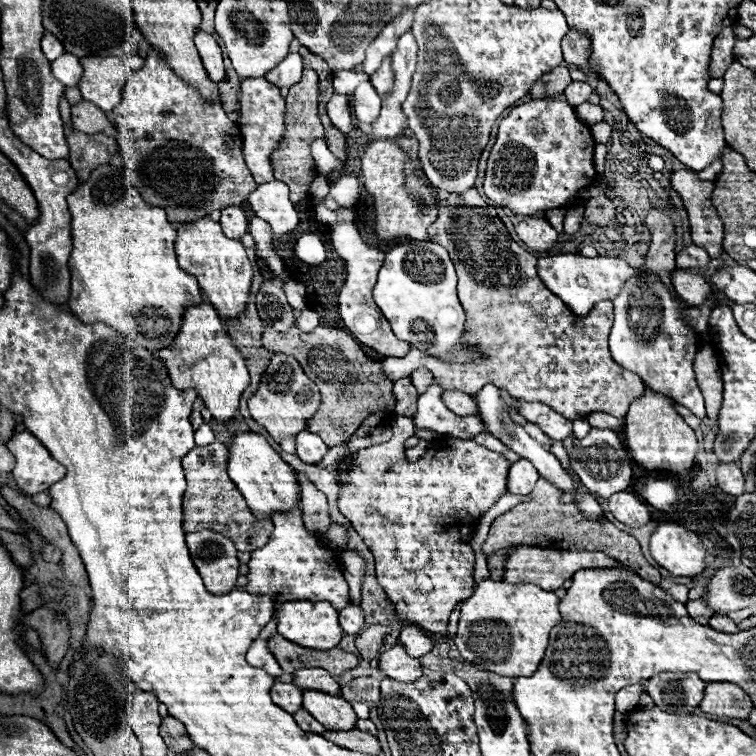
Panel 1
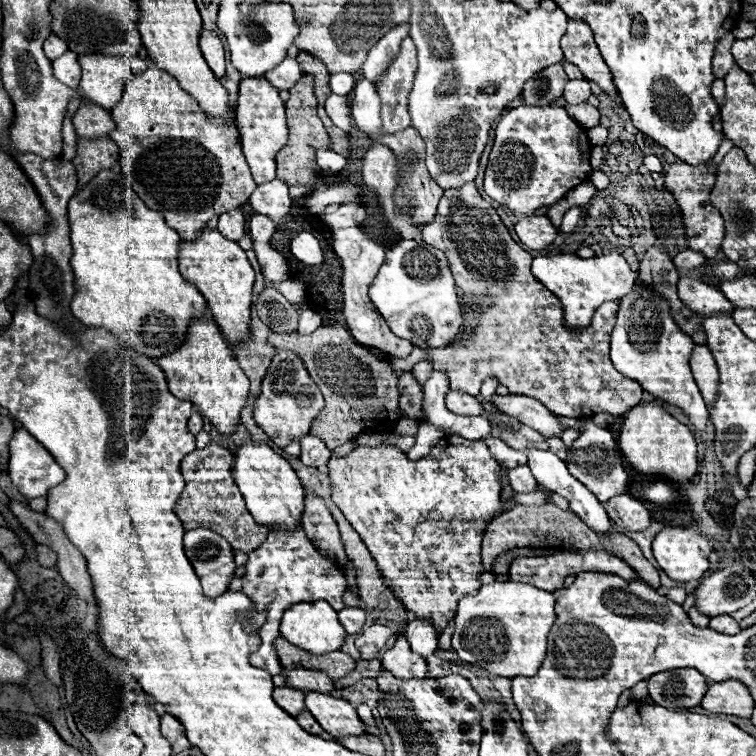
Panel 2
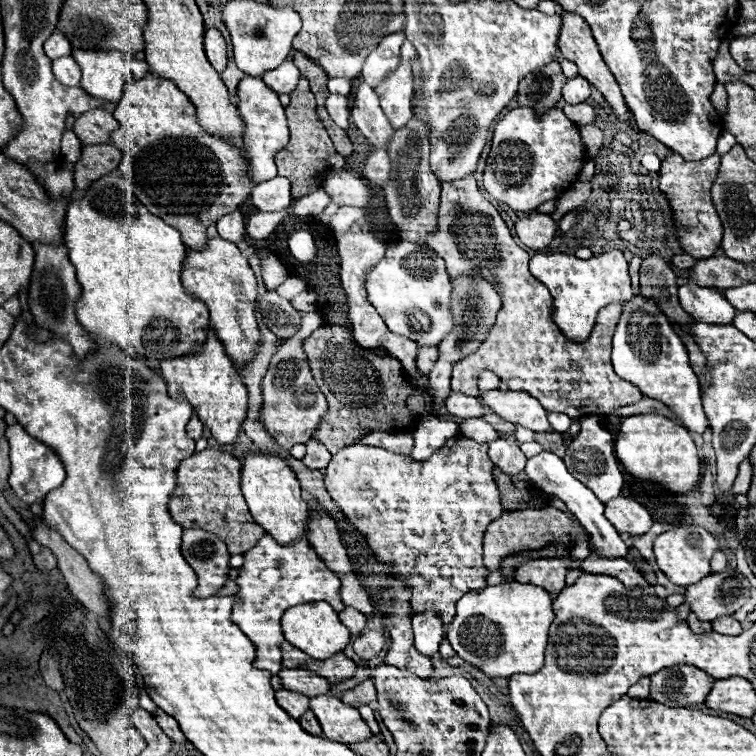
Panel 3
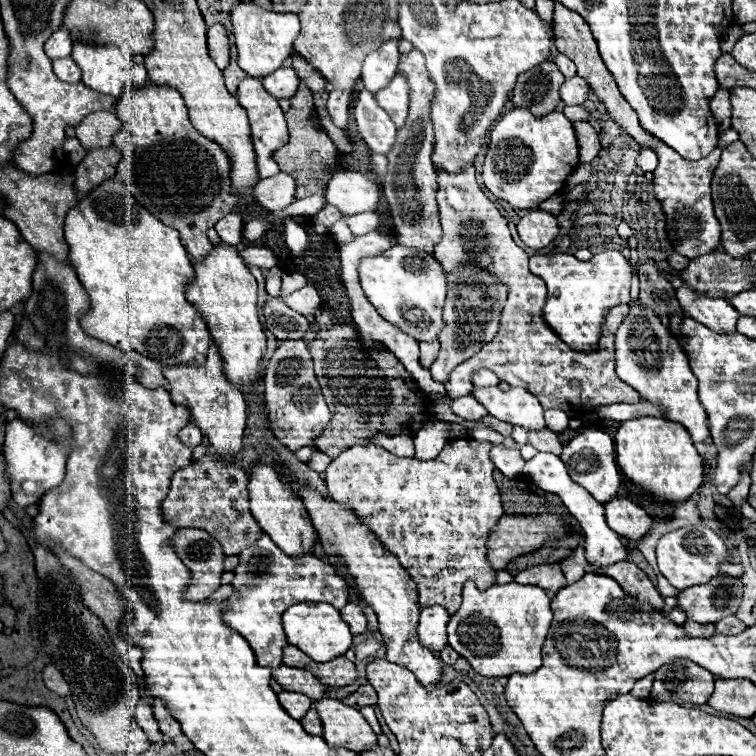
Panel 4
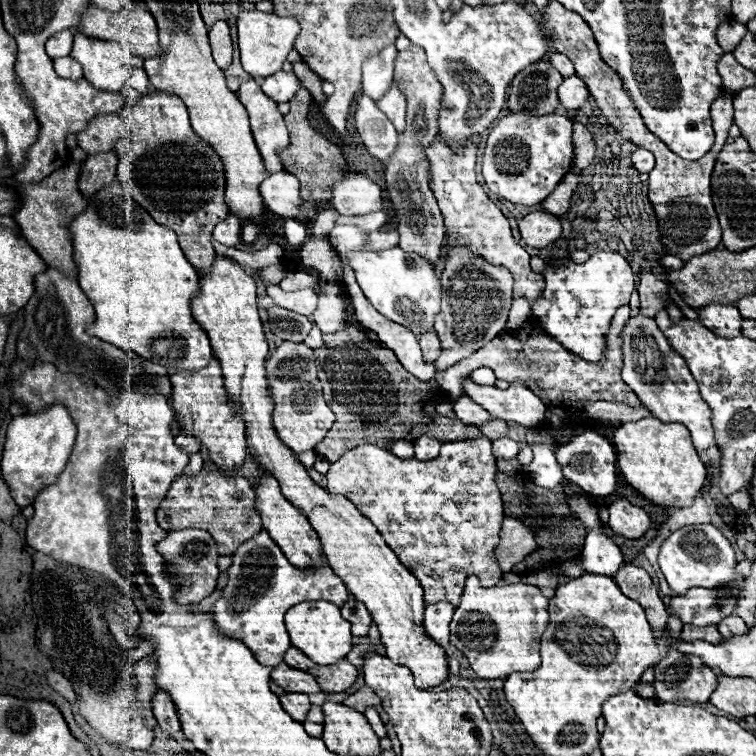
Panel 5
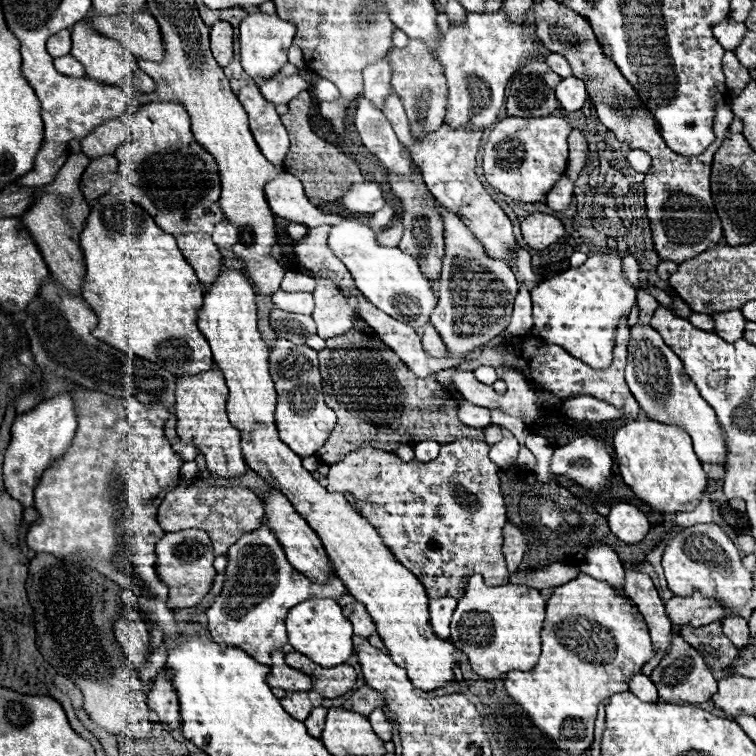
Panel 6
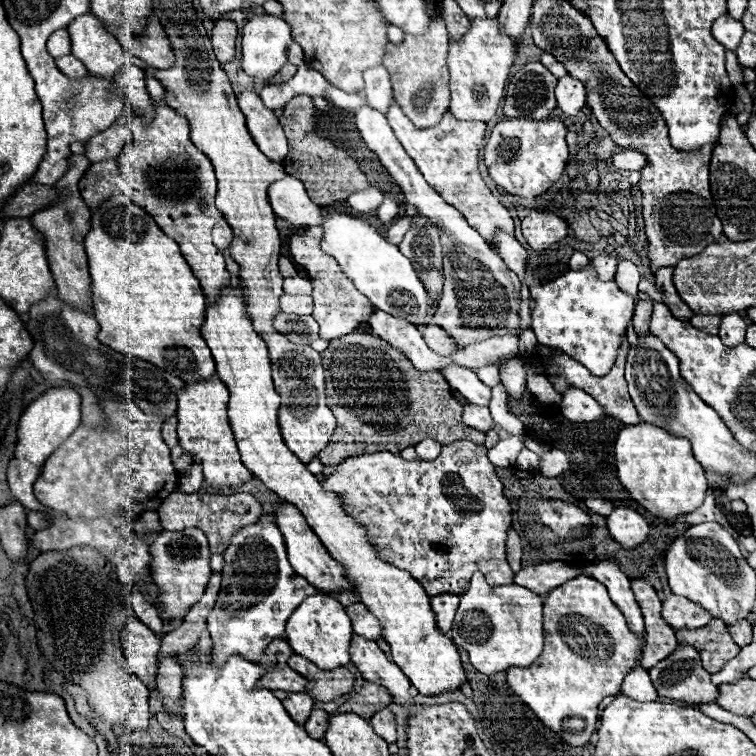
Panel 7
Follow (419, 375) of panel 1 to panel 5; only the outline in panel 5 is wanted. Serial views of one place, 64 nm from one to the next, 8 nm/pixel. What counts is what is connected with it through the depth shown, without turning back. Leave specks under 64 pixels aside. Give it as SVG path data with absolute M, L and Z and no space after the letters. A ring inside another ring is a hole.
M430 330L426 336L420 338L420 346L422 346L422 354L424 354L424 358L430 360L430 362L434 362L434 360L440 356L440 352L442 352L440 340L438 340L438 336L436 336L434 330Z

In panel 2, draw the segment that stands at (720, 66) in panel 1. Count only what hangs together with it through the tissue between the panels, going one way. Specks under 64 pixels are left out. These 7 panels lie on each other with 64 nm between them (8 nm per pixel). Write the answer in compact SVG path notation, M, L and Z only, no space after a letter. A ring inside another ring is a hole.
M728 32L728 34L724 34L724 36L720 38L720 42L718 42L718 46L716 46L714 60L712 60L712 72L714 72L714 76L720 78L720 80L726 76L726 72L730 72L730 68L736 66L734 58L732 54L730 54L730 46L732 46L734 40L736 40L736 38Z

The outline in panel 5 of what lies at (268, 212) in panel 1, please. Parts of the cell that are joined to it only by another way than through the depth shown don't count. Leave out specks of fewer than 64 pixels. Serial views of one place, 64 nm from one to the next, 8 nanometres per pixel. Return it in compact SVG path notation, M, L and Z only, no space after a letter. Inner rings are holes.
M276 172L260 184L260 194L268 210L278 216L300 220L304 224L312 224L318 216L316 210L302 208L304 200L300 198L300 182L294 174Z

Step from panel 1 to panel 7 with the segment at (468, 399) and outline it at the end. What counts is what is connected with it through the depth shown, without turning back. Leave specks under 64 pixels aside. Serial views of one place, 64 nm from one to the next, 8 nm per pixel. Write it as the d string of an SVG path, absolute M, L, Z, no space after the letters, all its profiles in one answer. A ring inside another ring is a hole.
M466 404L462 418L464 418L464 422L466 422L470 428L480 430L480 432L488 432L488 430L494 428L494 422L492 422L492 416L490 416L488 406Z

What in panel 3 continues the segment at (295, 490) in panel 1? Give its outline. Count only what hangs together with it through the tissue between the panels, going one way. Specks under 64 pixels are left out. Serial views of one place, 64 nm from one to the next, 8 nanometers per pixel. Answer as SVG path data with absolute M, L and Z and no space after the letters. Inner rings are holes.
M252 452L246 454L242 460L242 492L248 502L250 514L254 516L254 522L262 526L278 544L290 544L290 540L300 540L306 536L308 530L308 504L302 498L302 488L292 474L292 470L284 464L282 458Z

